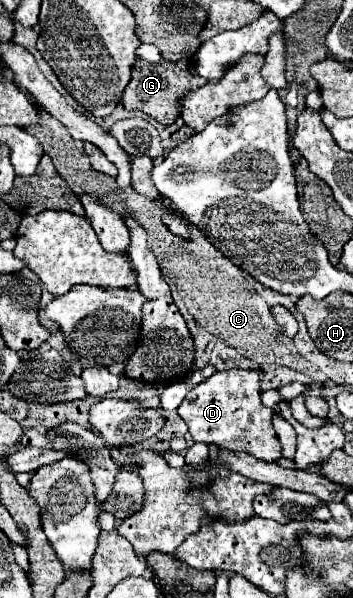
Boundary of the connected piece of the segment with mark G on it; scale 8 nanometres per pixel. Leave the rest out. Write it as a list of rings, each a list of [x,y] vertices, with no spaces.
[[[161,60],[159,64],[139,62],[137,66],[133,66],[131,80],[123,92],[123,106],[125,110],[141,110],[159,124],[173,124],[175,118],[179,116],[177,100],[187,92],[205,84],[207,80],[195,72],[193,60],[179,60],[179,62]]]

